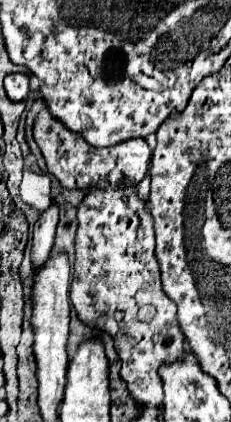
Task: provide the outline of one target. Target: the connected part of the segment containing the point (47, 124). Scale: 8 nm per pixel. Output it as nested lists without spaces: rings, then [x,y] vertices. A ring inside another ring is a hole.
[[[42,109],[36,115],[32,131],[34,141],[38,143],[42,157],[46,161],[48,173],[54,175],[66,189],[88,189],[90,185],[104,185],[108,183],[108,173],[112,169],[122,171],[126,175],[126,183],[140,183],[150,165],[152,149],[144,139],[128,139],[124,143],[118,143],[116,147],[104,147],[104,149],[88,147],[88,143],[84,143],[80,135],[72,135],[72,131],[68,131],[62,123],[56,123],[56,119],[52,119],[48,109]]]

